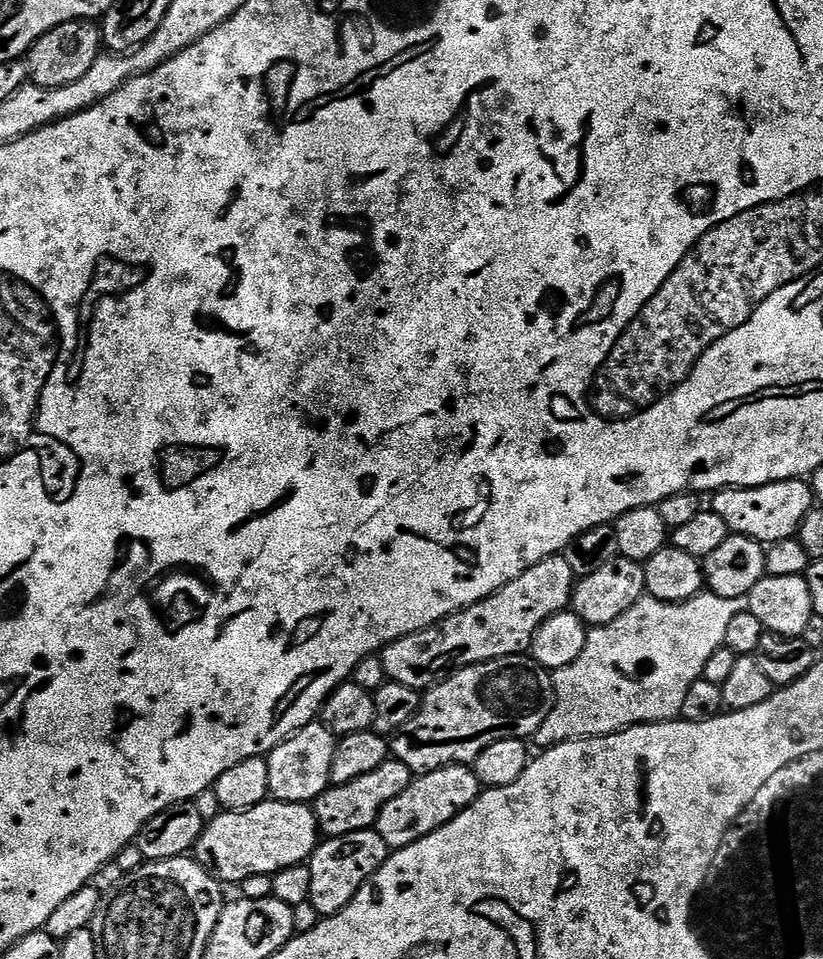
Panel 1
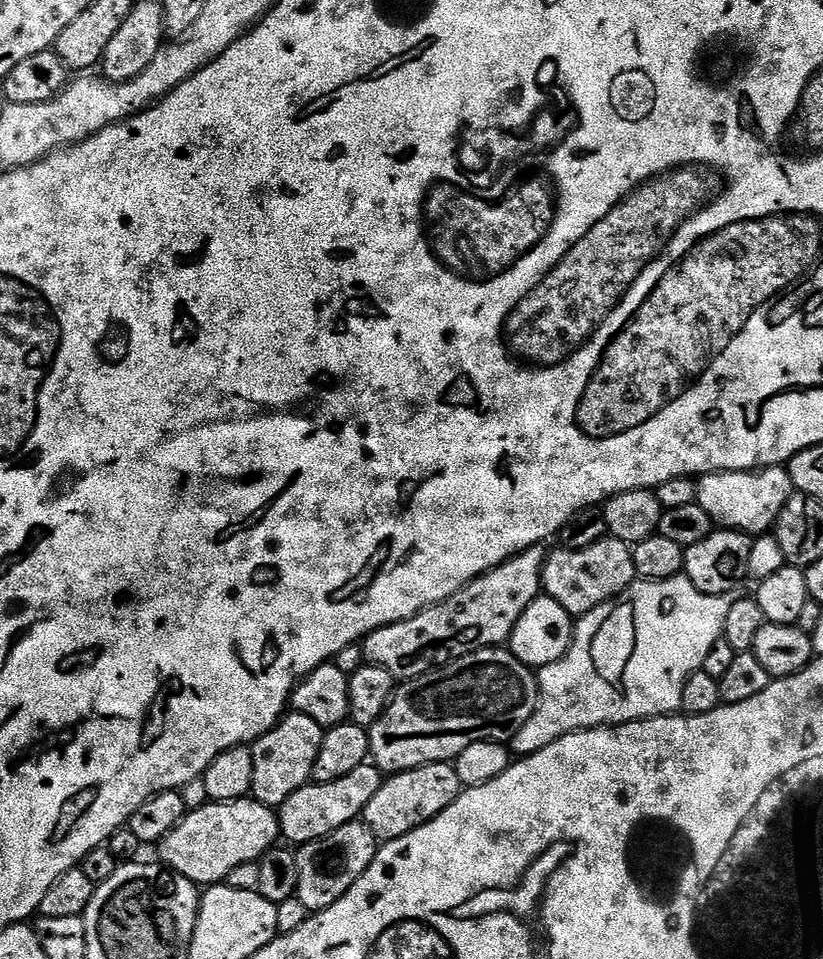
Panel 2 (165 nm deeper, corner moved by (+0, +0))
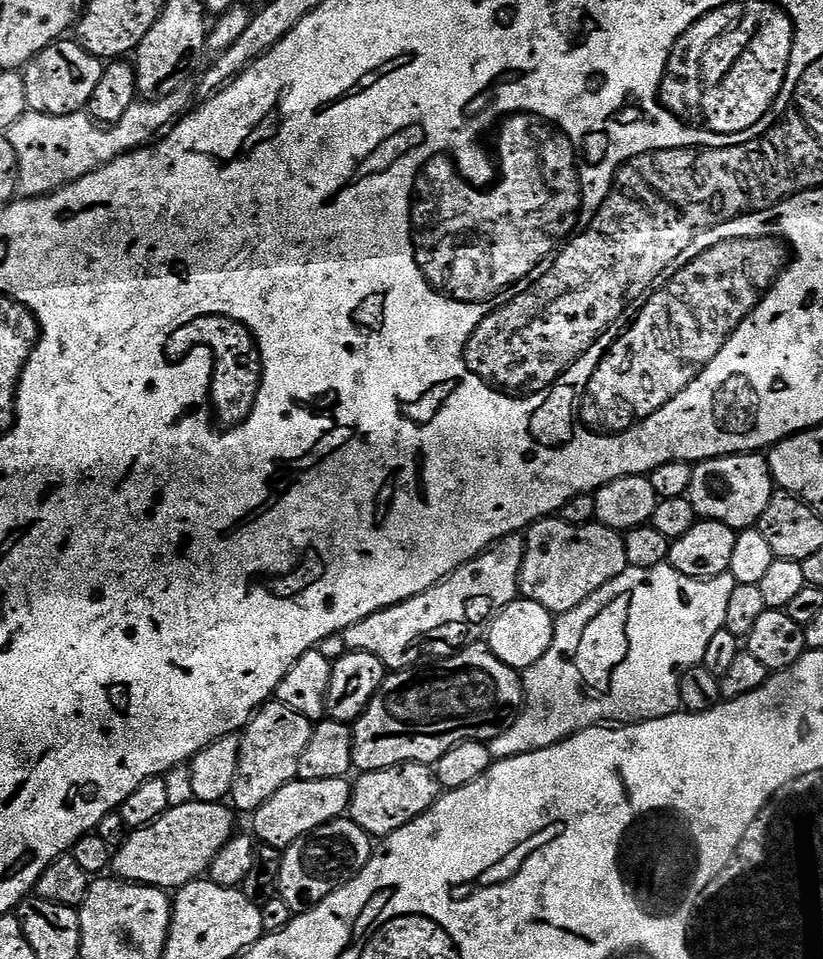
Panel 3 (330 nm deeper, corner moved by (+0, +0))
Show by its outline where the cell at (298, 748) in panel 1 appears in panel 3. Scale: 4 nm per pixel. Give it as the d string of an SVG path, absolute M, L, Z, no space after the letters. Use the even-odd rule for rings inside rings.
M269 702L252 717L248 727L243 729L240 741L238 774L234 778L230 804L237 813L251 814L258 811L282 786L300 775L302 756L310 746L313 721L307 720L298 710L279 702Z

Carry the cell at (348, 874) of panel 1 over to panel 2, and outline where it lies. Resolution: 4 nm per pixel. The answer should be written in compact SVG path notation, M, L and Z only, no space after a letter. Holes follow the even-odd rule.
M352 820L346 826L338 826L326 838L318 838L309 844L299 845L296 852L298 862L298 886L296 887L296 897L306 906L309 913L315 914L334 906L362 874L374 862L378 851L378 841L375 834L370 830L370 826L360 820Z

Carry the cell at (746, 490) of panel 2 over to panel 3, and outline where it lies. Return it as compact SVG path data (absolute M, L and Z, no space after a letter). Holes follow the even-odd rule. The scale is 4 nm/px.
M739 452L737 456L719 456L717 460L702 460L693 467L694 479L690 481L688 500L694 506L697 517L705 520L717 520L726 526L743 530L759 525L766 506L770 506L774 495L772 471L763 455L755 452Z

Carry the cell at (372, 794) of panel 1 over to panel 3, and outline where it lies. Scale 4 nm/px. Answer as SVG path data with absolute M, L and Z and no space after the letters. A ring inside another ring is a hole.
M343 776L321 780L297 778L282 786L282 790L278 790L278 794L270 798L270 802L251 813L251 831L261 845L283 850L298 842L298 838L326 826L331 820L341 819L349 811L351 803L352 784Z

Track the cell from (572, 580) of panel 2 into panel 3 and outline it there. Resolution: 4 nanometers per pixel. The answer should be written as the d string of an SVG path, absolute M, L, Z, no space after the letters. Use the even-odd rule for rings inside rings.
M559 518L537 520L526 532L520 596L546 606L548 612L563 614L586 602L590 594L629 567L624 537L616 529L599 522L574 526Z

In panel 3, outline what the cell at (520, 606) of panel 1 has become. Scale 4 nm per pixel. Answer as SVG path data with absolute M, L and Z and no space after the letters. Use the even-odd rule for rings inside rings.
M517 534L508 536L505 540L497 540L487 552L454 570L436 587L409 600L403 600L401 604L370 614L370 618L362 618L362 622L354 622L354 626L350 626L342 634L346 646L353 652L374 654L374 658L384 663L385 669L408 670L419 665L416 663L423 656L447 658L453 655L454 650L483 641L487 637L490 621L520 596L520 575L525 554L526 539L523 535Z

